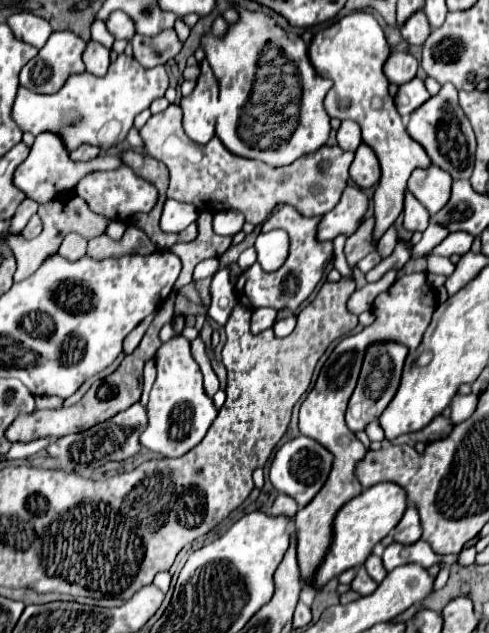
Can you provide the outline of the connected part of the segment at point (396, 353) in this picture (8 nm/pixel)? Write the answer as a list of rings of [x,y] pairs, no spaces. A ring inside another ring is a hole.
[[[385,342],[385,344],[369,346],[365,360],[363,360],[363,368],[361,368],[357,388],[355,388],[355,392],[349,400],[347,414],[345,414],[345,422],[353,432],[365,430],[365,426],[369,422],[377,420],[381,416],[381,412],[387,408],[387,404],[393,400],[393,396],[399,388],[401,370],[403,370],[403,362],[407,358],[407,352],[409,350],[403,344],[397,344],[397,342]]]

